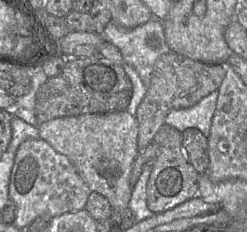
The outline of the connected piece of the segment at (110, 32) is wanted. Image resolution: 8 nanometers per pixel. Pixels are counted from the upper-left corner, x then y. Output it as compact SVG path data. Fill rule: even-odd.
M153 16L148 22L133 29L124 29L110 21L101 36L119 49L124 63L134 68L146 90L157 60L171 51L165 41L163 21ZM148 38L157 39L158 47L150 47Z

